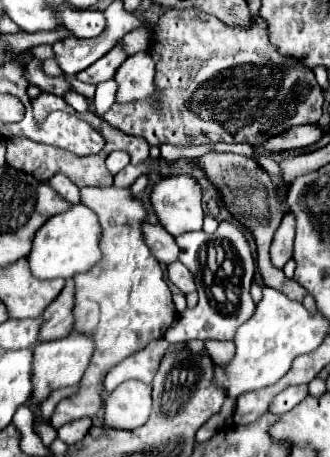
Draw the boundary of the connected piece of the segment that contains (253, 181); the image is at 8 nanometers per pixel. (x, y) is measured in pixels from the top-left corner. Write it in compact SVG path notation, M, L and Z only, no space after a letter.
M209 152L201 158L197 158L195 164L201 170L205 170L209 180L221 190L221 196L223 196L227 208L231 210L233 218L237 218L245 228L249 228L253 232L255 242L257 242L257 266L259 266L259 272L263 276L265 286L275 288L279 292L285 292L285 296L301 302L305 298L305 288L299 286L295 280L287 278L283 274L283 270L277 270L269 260L269 246L271 246L273 234L275 234L277 226L281 224L281 218L287 212L287 206L281 204L275 196L275 186L273 186L269 174L261 166L257 166L251 158L245 158L245 156L239 156L239 154Z

